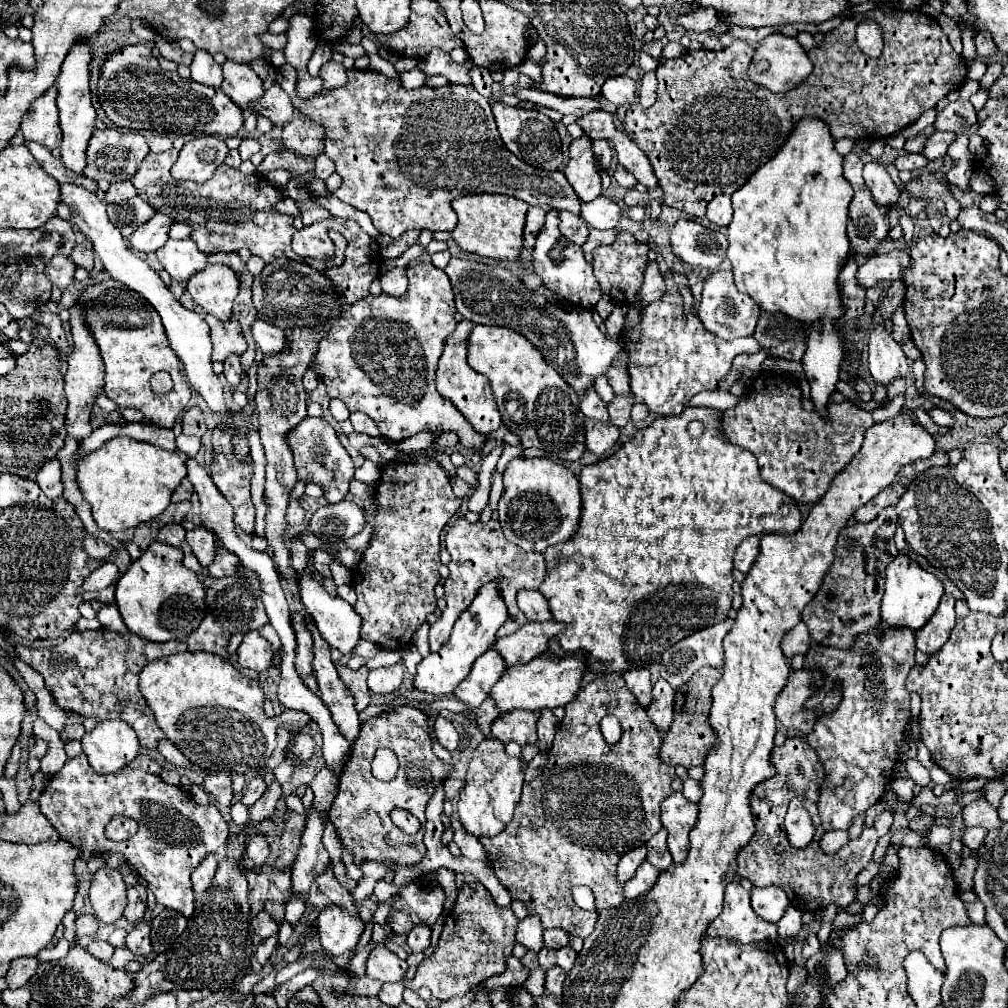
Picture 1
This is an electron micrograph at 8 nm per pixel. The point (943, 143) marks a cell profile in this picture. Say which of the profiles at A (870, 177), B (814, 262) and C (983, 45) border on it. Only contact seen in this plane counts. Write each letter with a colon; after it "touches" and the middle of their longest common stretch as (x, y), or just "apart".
A: apart
B: apart
C: apart

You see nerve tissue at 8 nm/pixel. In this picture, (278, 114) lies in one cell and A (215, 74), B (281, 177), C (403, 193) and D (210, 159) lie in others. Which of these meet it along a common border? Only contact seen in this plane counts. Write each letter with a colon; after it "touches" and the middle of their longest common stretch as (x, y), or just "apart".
A: apart
B: apart
C: touches (286, 93)
D: apart

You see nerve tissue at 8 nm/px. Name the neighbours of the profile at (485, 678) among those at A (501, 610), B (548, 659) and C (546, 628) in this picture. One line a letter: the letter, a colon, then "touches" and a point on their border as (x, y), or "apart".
A: touches (470, 669)
B: touches (497, 681)
C: touches (500, 655)

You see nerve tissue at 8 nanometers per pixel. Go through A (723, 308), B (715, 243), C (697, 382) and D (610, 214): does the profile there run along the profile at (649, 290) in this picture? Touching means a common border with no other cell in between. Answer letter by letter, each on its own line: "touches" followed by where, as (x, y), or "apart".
A: apart
B: apart
C: touches (653, 301)
D: apart

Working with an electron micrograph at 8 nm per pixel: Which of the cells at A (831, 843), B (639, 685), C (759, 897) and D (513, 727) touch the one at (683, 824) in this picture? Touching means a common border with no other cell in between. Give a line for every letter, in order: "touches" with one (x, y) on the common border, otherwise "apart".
A: apart
B: apart
C: apart
D: apart

